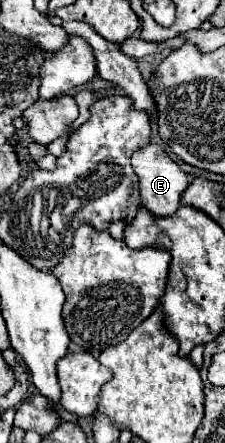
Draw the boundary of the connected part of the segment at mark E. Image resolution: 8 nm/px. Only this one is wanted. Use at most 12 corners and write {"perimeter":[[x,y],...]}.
{"perimeter":[[162,147],[134,153],[140,205],[154,217],[180,207],[188,175]]}

